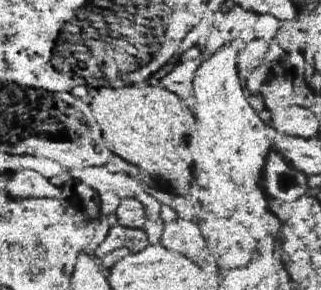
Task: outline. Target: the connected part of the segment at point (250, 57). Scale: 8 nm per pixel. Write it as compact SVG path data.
M254 39L246 45L242 45L242 49L238 51L238 75L246 77L256 65L262 63L266 51L268 51L268 41L266 39Z

